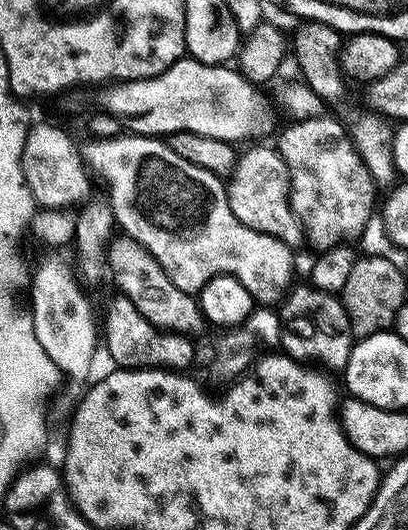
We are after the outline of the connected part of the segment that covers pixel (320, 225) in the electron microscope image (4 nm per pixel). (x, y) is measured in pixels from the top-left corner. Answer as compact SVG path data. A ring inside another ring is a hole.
M329 115L295 121L287 126L287 129L279 135L276 148L290 172L290 206L302 224L305 240L308 245L310 241L314 251L335 249L337 245L354 243L354 240L365 231L370 216L373 213L375 216L376 182L352 143L347 126L343 122L341 125L336 118Z

